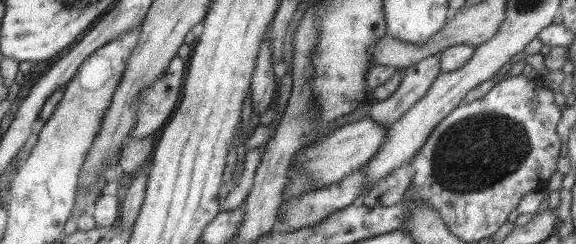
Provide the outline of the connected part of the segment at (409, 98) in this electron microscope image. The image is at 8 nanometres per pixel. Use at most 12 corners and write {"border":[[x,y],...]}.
{"border":[[440,52],[408,66],[395,93],[368,105],[393,124],[441,73]]}

